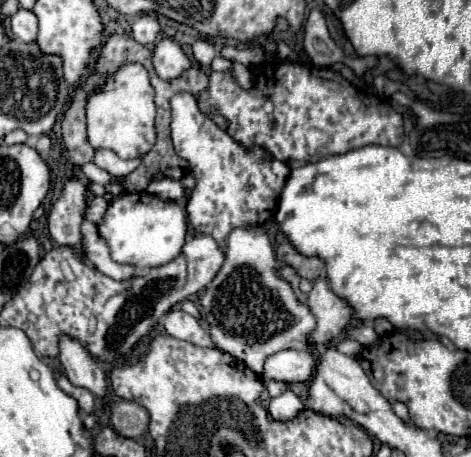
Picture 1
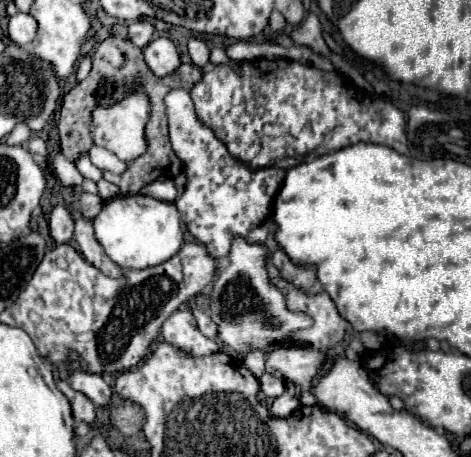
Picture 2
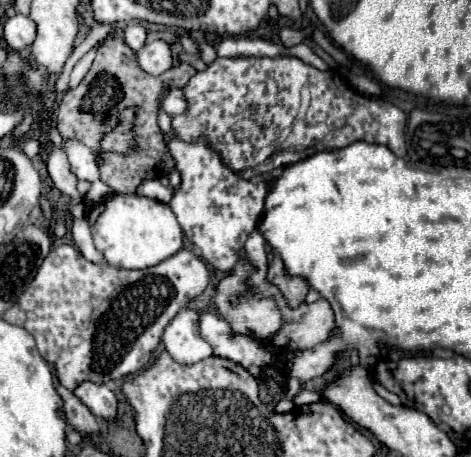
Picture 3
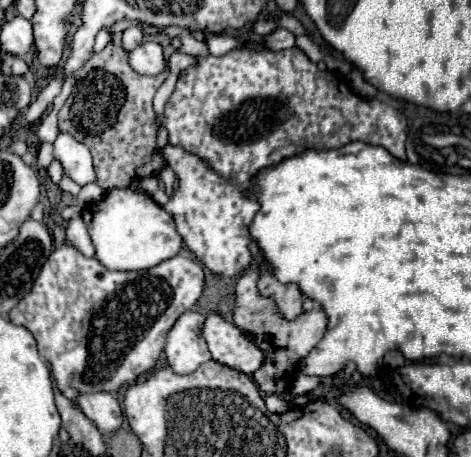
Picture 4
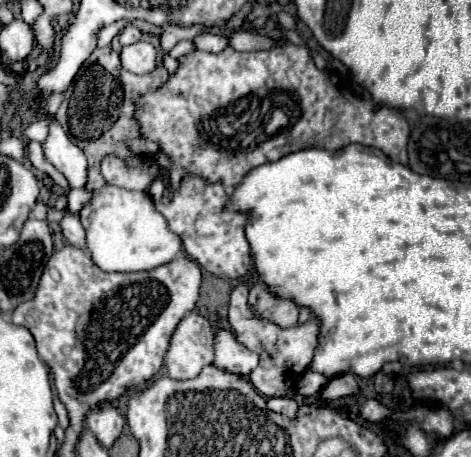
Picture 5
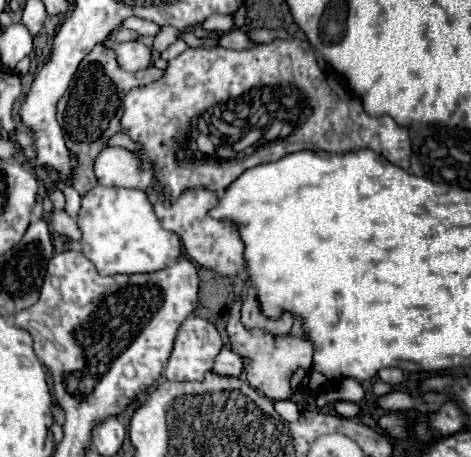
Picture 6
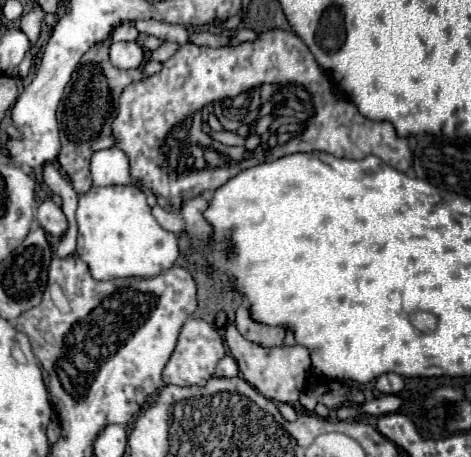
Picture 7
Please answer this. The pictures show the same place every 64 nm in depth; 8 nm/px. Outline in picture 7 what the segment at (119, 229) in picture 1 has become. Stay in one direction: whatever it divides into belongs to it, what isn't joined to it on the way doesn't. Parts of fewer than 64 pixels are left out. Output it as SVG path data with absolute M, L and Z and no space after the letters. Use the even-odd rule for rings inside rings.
M92 186L86 194L80 194L76 222L78 222L76 254L84 262L88 262L90 272L92 276L96 276L96 280L112 280L112 278L124 278L124 276L144 276L144 278L156 276L172 268L172 264L180 254L176 234L160 228L160 224L150 212L146 194L138 186L106 186L106 188Z

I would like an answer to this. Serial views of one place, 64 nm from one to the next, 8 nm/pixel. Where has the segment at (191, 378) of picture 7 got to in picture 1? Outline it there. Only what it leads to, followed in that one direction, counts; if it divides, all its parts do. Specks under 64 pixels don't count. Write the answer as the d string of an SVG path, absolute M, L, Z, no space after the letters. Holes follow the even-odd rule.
M174 306L166 316L164 316L164 330L178 338L178 340L188 340L196 346L214 346L208 332L200 326L200 322L186 314L184 310L180 310L178 306Z

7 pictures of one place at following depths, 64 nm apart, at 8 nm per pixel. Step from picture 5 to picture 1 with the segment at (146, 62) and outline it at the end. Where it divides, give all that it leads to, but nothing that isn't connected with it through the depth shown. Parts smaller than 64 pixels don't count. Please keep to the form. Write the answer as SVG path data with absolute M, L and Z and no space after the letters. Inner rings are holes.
M164 38L162 42L156 44L152 62L154 62L154 68L162 80L180 78L190 68L190 60L184 54L184 50L168 38Z

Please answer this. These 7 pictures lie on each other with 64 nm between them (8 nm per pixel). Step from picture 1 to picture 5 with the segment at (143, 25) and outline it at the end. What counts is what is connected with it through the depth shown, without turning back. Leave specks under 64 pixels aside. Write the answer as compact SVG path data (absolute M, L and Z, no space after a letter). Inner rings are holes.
M128 26L128 28L124 28L124 30L120 32L120 44L122 44L122 46L136 44L140 38L142 38L142 32L140 32L138 28L132 28L132 26Z

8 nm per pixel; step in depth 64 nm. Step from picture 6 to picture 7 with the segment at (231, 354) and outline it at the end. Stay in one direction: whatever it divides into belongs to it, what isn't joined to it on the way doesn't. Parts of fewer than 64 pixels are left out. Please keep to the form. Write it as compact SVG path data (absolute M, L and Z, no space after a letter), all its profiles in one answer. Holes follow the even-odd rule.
M226 354L220 362L218 362L218 366L216 366L216 376L218 378L230 378L230 376L238 376L238 364L236 364L236 360L230 356L230 354Z

